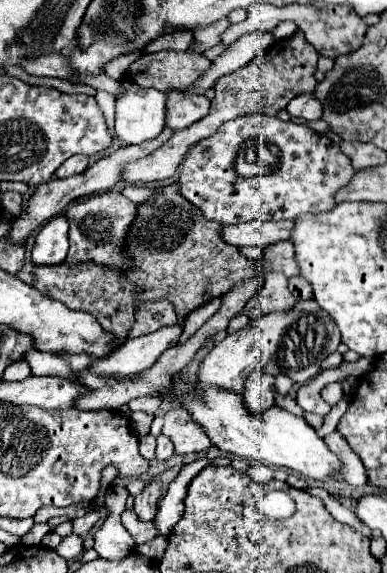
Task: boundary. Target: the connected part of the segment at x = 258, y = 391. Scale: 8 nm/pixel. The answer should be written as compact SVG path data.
M254 373L254 377L250 377L250 381L246 383L244 405L252 415L260 417L266 409L274 405L274 393L276 393L274 375Z

